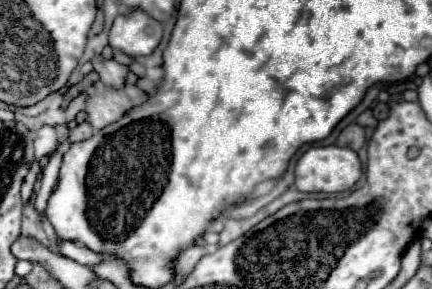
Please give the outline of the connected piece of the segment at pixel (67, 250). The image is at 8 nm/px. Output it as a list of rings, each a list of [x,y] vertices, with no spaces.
[[[60,241],[60,245],[56,247],[56,251],[68,259],[74,259],[82,265],[88,265],[88,267],[94,267],[102,261],[102,255],[100,253],[94,253],[90,251],[88,247],[80,245],[80,243],[74,243],[74,241]]]

